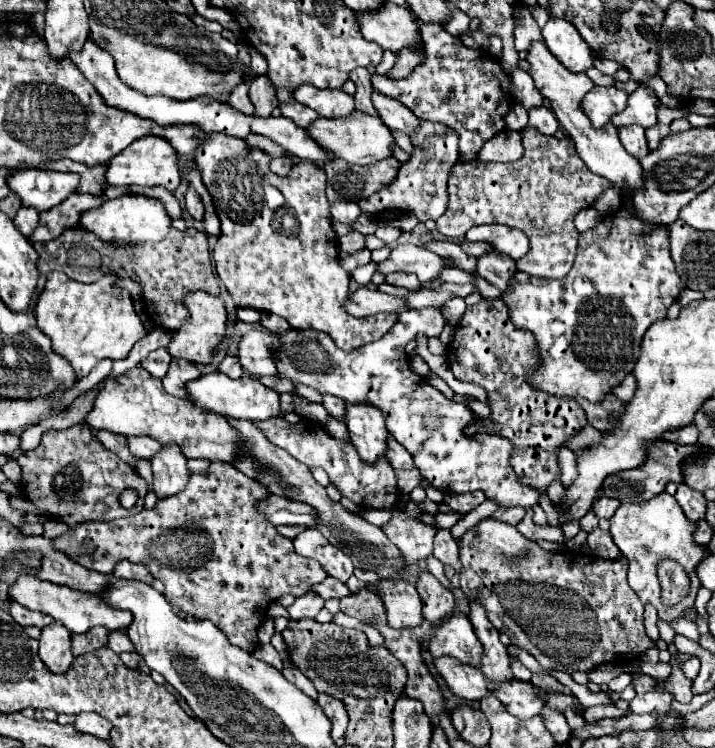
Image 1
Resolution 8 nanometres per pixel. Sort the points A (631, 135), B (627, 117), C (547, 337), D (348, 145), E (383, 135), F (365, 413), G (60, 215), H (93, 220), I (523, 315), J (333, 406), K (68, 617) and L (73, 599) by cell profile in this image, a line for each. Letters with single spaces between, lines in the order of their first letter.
A
B
C I
D E
F
G
H
J
K L

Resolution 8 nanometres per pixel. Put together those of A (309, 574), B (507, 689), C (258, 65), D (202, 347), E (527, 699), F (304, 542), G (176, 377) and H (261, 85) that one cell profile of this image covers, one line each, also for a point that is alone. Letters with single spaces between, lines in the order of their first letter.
A
B E
C
D
F
G
H

